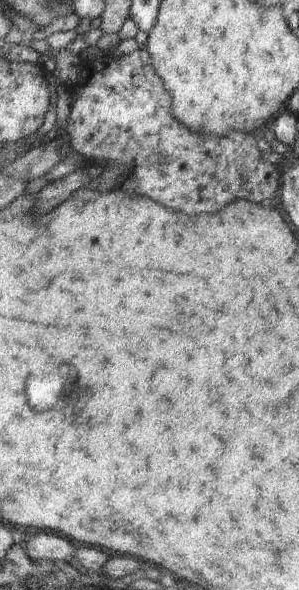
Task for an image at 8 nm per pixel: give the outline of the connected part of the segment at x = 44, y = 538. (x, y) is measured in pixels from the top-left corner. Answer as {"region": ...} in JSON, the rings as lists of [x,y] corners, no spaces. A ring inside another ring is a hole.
{"region":[[[52,533],[27,534],[21,537],[27,543],[28,555],[34,561],[74,561],[77,549],[64,537],[52,535]]]}

